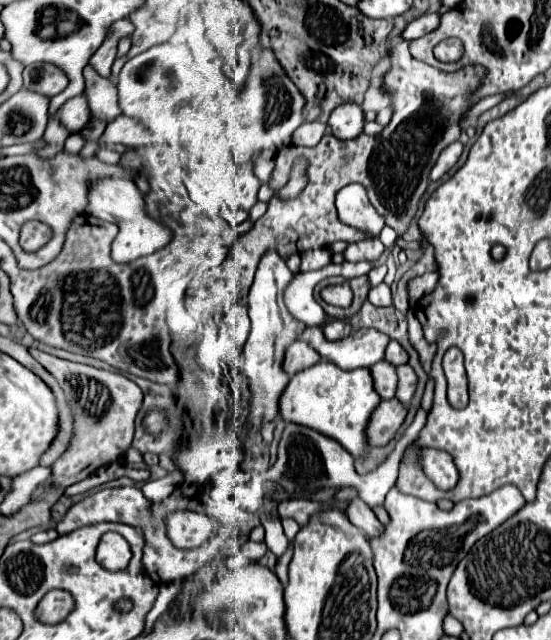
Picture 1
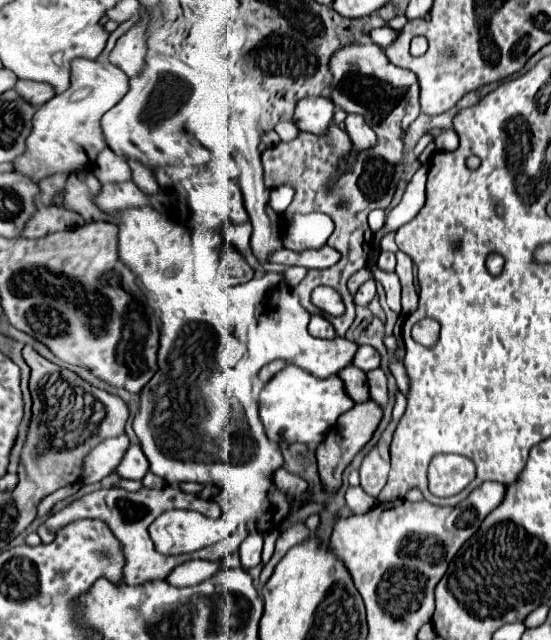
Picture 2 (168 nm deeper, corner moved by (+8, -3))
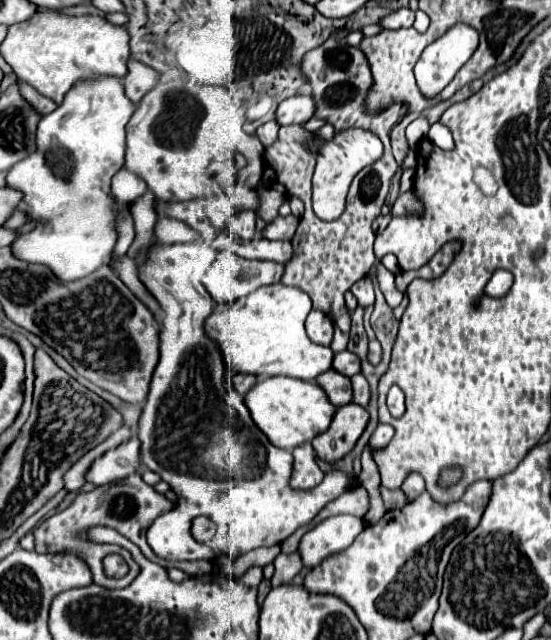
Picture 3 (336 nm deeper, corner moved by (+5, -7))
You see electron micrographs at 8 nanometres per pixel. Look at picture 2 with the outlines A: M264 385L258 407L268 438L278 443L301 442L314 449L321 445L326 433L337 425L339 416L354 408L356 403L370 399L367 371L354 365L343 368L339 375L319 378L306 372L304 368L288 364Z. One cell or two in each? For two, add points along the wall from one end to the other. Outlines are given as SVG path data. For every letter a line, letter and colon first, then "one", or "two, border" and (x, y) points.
A: two, border (338, 375), (345, 385), (345, 390), (355, 403)

